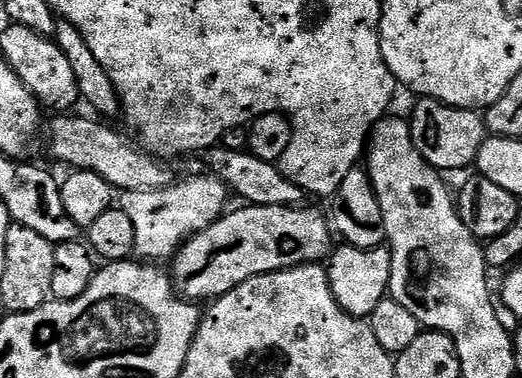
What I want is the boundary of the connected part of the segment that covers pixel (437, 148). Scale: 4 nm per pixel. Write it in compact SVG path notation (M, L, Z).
M419 98L414 101L415 109L409 115L413 142L421 150L421 158L440 173L455 172L476 163L483 141L489 133L484 117L478 111L443 104L439 100Z

